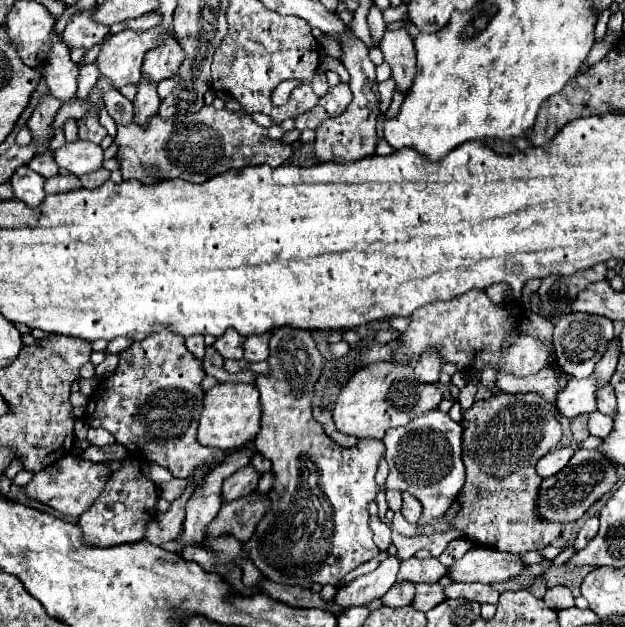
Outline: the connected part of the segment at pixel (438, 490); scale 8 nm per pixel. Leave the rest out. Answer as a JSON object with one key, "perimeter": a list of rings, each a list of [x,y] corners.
{"perimeter":[[[435,409],[421,417],[415,417],[405,427],[395,427],[387,431],[387,435],[383,437],[385,459],[391,467],[389,477],[385,479],[385,487],[407,491],[421,501],[423,515],[417,521],[417,525],[421,527],[445,515],[465,483],[465,467],[461,461],[461,435],[461,423],[455,423],[447,413]]]}

